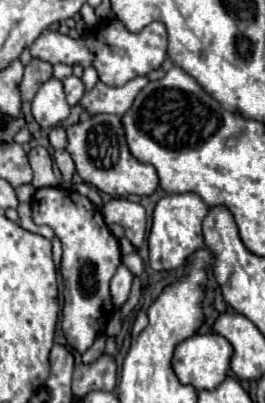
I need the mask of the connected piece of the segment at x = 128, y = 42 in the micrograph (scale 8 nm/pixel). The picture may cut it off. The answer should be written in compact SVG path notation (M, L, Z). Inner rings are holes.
M118 20L102 22L92 30L92 36L86 34L86 38L70 38L54 30L46 30L34 46L30 46L30 54L38 60L50 62L50 64L80 64L80 66L94 66L98 70L98 76L108 86L122 86L128 80L136 76L146 76L150 70L156 70L164 58L166 58L166 28L160 22L152 22L142 30L140 34L130 34Z

